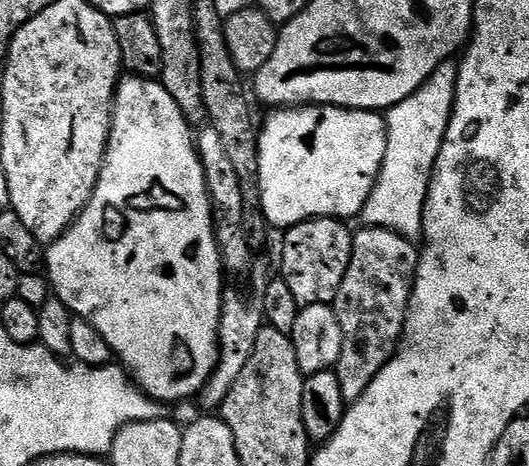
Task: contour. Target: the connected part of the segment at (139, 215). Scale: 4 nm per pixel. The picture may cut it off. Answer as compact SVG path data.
M127 74L120 79L115 89L115 109L111 111L111 137L107 143L107 153L97 178L97 186L91 195L91 201L83 207L82 214L76 218L67 233L57 238L45 252L45 275L51 285L52 293L70 310L72 317L89 322L105 342L109 342L112 357L117 358L122 367L129 370L136 384L143 393L158 400L160 404L178 405L178 400L198 397L219 361L219 319L223 305L223 276L225 269L219 247L215 241L213 218L211 217L211 199L205 186L205 170L199 161L199 150L192 125L181 114L177 102L169 90L158 79Z

